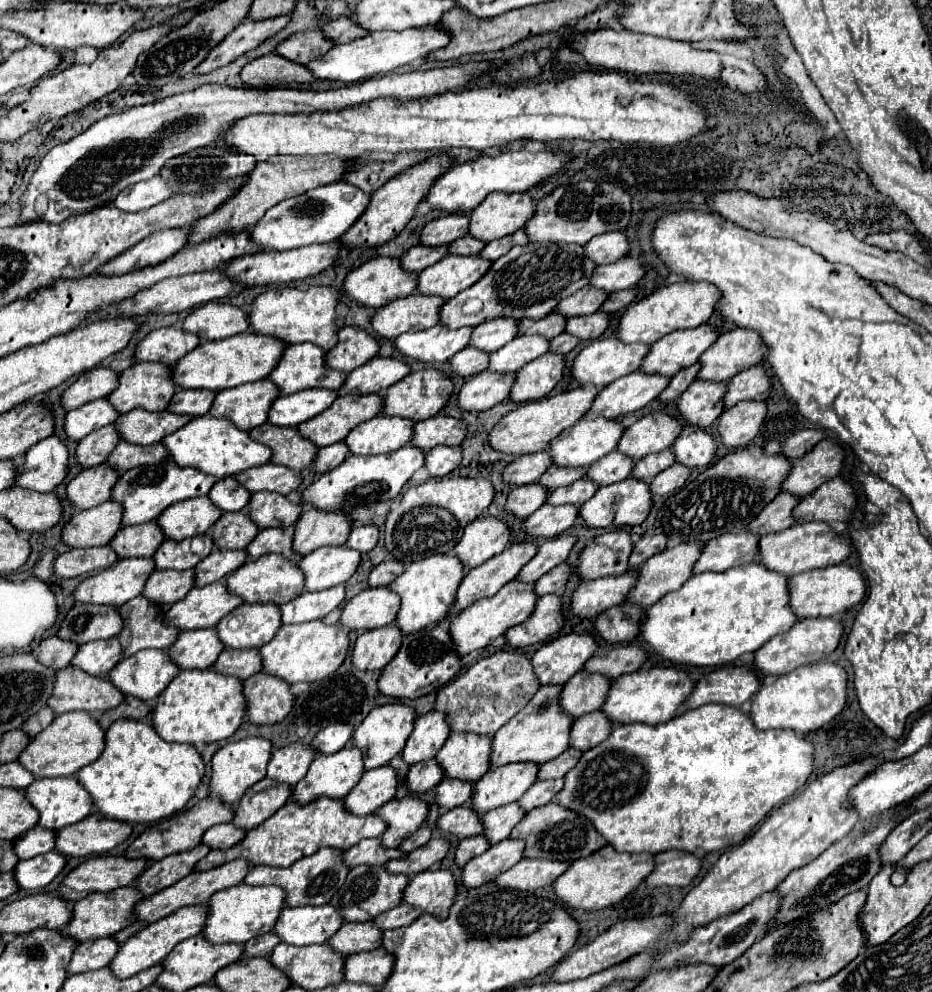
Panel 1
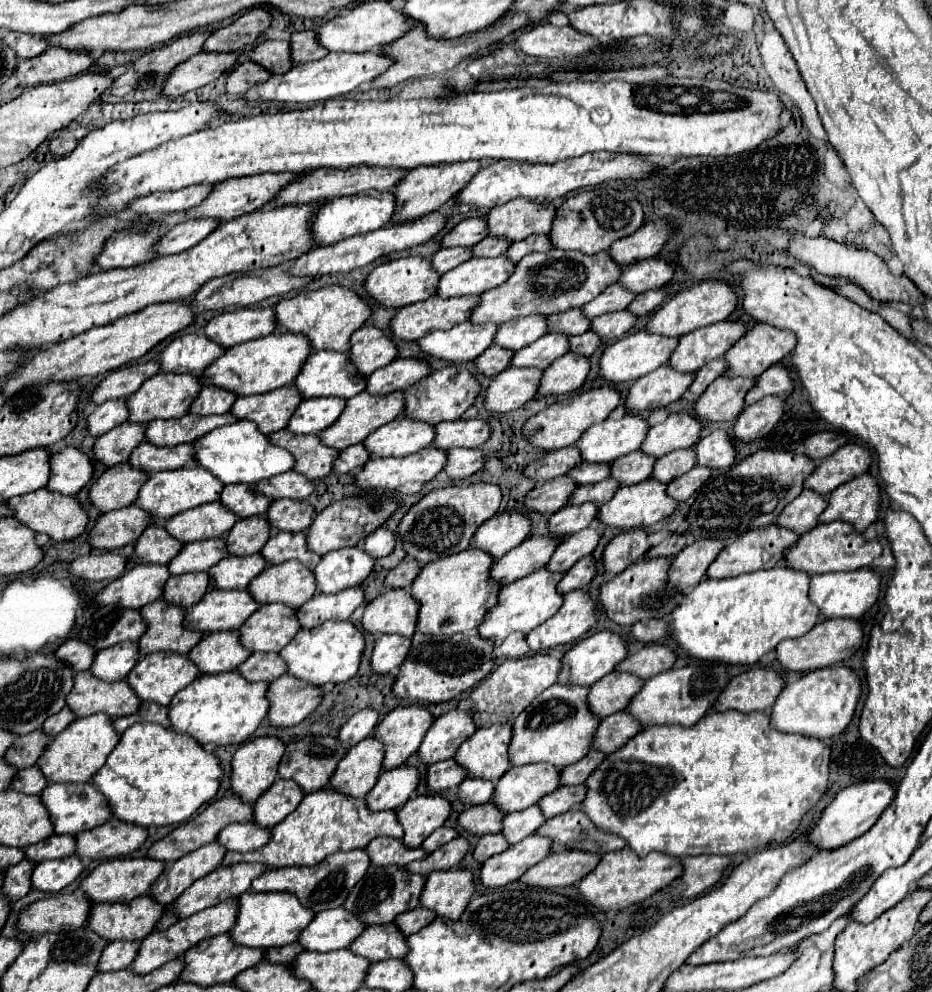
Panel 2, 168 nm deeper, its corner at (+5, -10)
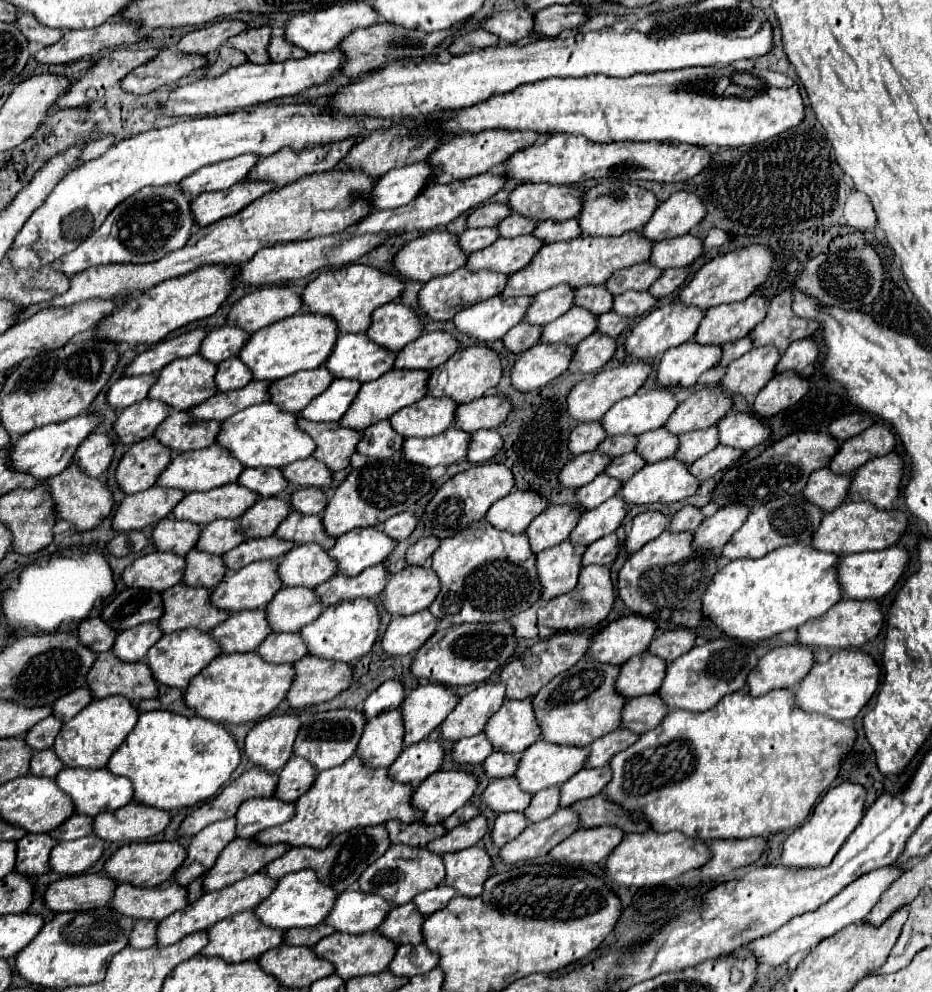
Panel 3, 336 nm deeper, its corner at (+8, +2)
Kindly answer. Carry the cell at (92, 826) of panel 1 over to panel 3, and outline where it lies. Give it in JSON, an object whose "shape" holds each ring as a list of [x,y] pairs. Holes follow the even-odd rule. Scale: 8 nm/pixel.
{"shape":[[[134,800],[114,812],[102,812],[94,818],[94,834],[106,842],[132,842],[152,838],[166,830],[172,814],[136,804]]]}

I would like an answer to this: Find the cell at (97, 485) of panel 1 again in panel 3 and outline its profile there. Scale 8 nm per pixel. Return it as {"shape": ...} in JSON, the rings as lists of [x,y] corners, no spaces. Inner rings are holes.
{"shape":[[[150,436],[124,454],[116,468],[116,480],[126,494],[148,490],[156,484],[156,476],[172,460],[172,448],[160,444],[156,436]]]}

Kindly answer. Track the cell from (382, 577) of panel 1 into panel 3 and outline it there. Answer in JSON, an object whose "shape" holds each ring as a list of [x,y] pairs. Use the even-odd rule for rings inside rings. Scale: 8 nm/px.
{"shape":[[[424,536],[420,538],[414,546],[408,548],[406,552],[406,560],[408,564],[416,564],[416,566],[424,566],[430,562],[432,552],[436,552],[436,548],[440,546],[440,538],[436,536]]]}

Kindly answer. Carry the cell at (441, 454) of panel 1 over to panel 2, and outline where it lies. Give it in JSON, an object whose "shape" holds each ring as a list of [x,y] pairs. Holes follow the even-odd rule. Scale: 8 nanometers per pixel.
{"shape":[[[451,448],[447,450],[447,464],[443,472],[449,480],[463,480],[483,468],[483,454],[469,448]]]}

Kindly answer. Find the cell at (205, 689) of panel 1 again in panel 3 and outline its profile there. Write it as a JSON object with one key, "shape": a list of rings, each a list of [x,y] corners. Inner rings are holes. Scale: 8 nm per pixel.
{"shape":[[[258,652],[222,654],[200,672],[184,690],[184,700],[198,716],[222,724],[244,724],[268,716],[286,698],[294,680],[292,664],[272,664],[258,656]]]}

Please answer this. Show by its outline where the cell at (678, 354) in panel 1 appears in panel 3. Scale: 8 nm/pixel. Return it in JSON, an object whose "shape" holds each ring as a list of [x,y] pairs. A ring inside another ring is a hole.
{"shape":[[[750,296],[744,302],[720,304],[708,310],[694,340],[700,344],[736,342],[766,316],[766,298]]]}

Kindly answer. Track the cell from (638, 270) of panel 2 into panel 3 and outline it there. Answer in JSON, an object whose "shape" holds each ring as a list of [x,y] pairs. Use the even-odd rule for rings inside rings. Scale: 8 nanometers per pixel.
{"shape":[[[684,234],[678,238],[656,242],[650,262],[656,264],[660,270],[680,268],[680,266],[688,266],[696,258],[700,258],[702,250],[704,250],[704,244],[702,244],[700,236]],[[664,260],[668,260],[668,262],[664,262]]]}

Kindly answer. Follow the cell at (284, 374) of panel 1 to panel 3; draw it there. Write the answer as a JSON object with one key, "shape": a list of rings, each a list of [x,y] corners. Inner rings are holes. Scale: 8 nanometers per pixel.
{"shape":[[[366,332],[340,334],[334,352],[326,360],[326,368],[336,378],[352,378],[370,382],[394,368],[398,352],[374,344]]]}

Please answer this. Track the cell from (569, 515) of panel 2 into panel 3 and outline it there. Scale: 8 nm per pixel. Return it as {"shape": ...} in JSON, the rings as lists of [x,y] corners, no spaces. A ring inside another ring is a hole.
{"shape":[[[600,474],[598,478],[594,478],[590,484],[582,486],[578,492],[576,492],[576,498],[578,498],[578,506],[580,508],[596,508],[600,506],[602,502],[606,502],[608,498],[616,496],[618,490],[622,488],[624,482],[616,480],[616,478],[610,478],[606,474]]]}

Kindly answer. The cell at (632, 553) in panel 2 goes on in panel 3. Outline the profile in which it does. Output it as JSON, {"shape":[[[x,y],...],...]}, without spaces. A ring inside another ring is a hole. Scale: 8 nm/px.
{"shape":[[[648,510],[644,514],[638,514],[634,518],[634,526],[626,538],[628,554],[638,552],[644,544],[658,538],[664,530],[668,530],[668,524],[670,524],[670,516],[664,516],[662,512]]]}

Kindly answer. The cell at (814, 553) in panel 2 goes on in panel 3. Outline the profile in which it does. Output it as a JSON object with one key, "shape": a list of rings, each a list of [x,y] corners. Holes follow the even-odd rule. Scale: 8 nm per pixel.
{"shape":[[[844,502],[836,510],[826,512],[820,528],[812,536],[812,544],[818,550],[834,552],[838,556],[866,552],[866,550],[884,550],[888,546],[894,546],[906,532],[906,528],[908,528],[908,516],[900,510],[888,512],[868,502]]]}

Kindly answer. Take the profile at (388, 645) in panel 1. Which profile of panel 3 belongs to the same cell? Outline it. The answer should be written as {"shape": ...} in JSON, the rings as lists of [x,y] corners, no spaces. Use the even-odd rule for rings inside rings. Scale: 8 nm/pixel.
{"shape":[[[428,610],[416,612],[412,616],[394,616],[384,638],[382,648],[390,656],[414,654],[422,644],[428,642],[428,636],[436,632],[438,620]]]}

